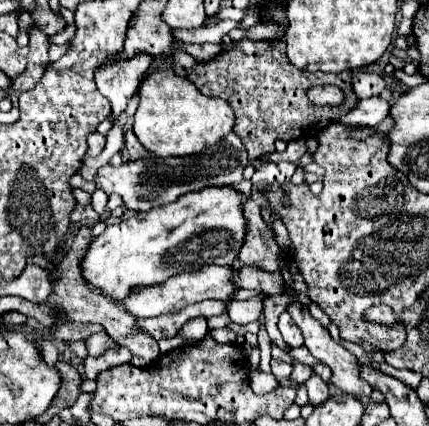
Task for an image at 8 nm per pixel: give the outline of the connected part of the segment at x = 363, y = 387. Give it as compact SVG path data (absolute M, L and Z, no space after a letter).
M291 302L291 304L287 306L287 312L289 316L295 320L295 324L301 328L301 332L303 332L303 336L305 336L305 346L309 348L309 352L311 352L317 360L321 360L323 364L327 364L327 366L333 370L331 384L335 384L339 390L343 390L343 392L347 392L347 394L353 394L353 396L369 396L373 388L371 388L367 382L363 382L363 380L359 378L357 358L355 358L353 354L349 354L343 346L339 346L339 344L331 338L331 334L327 332L327 328L323 328L321 322L315 320L315 318L311 316L311 312L309 312L307 308L303 308L299 302Z

